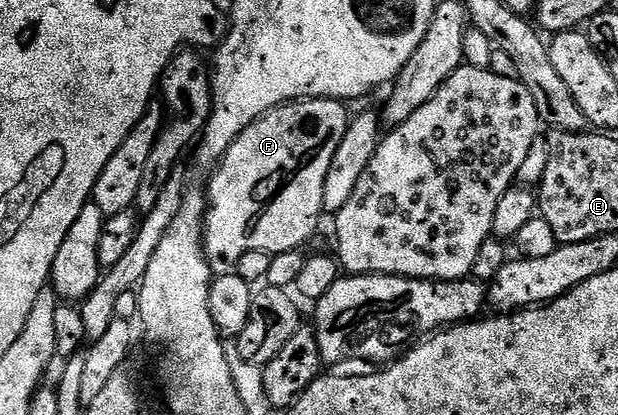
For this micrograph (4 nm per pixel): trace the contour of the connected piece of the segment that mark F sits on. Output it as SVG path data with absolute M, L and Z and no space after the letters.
M290 100L251 122L251 126L231 142L227 154L212 169L207 191L203 249L214 277L232 273L239 258L251 254L251 250L270 254L292 252L316 234L325 212L323 181L327 179L335 150L339 150L339 142L343 142L349 129L351 112L345 108L348 107L339 100Z

